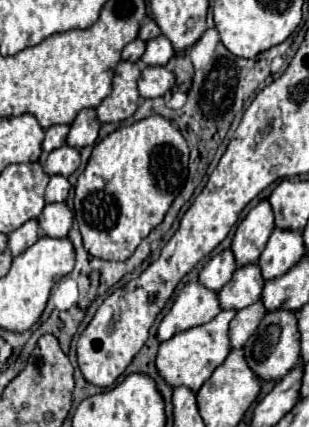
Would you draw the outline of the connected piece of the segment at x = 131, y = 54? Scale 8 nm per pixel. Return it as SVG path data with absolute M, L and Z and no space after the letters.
M134 39L122 49L122 59L124 61L138 61L144 55L144 51L146 51L146 43L142 39Z

